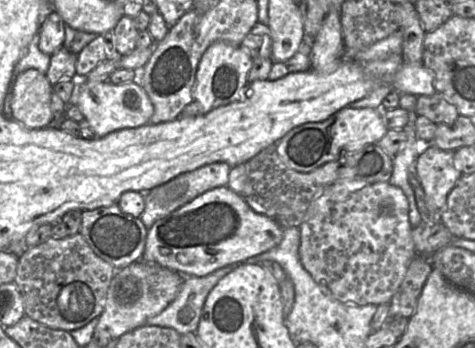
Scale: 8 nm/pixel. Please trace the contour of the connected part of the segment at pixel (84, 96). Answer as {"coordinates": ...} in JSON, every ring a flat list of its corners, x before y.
{"coordinates":[[77,78,74,104,89,122,97,138,120,129,146,125,154,113,149,96,138,82,115,85,110,81,96,83]]}

